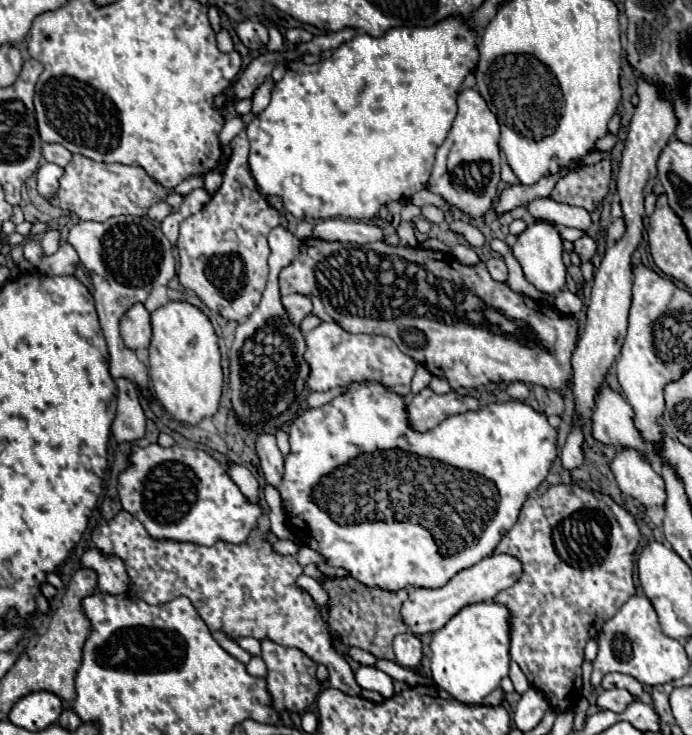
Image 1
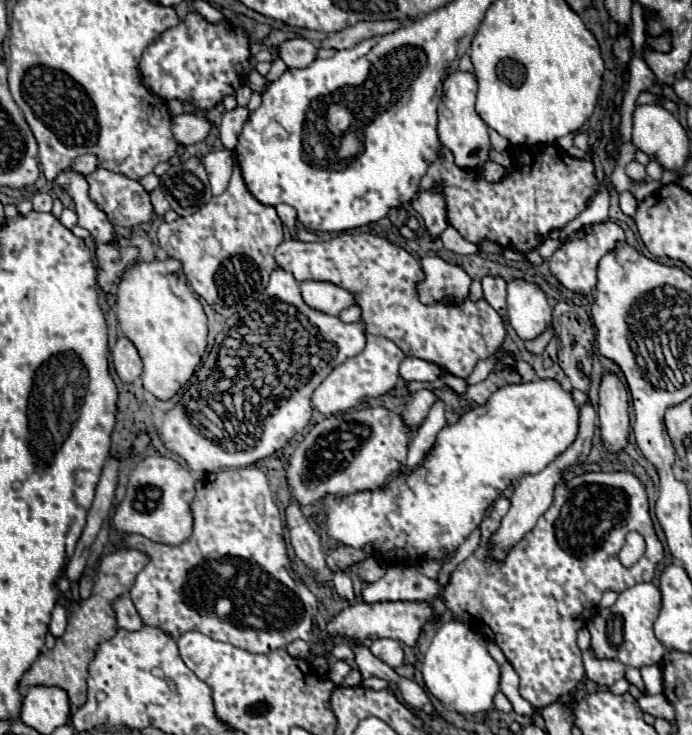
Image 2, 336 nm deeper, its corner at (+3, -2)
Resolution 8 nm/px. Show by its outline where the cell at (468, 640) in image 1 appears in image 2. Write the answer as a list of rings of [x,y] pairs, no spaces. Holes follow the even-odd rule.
[[[459,621],[439,627],[425,653],[421,673],[429,693],[461,715],[487,713],[499,691],[499,665],[487,651],[487,639]]]

